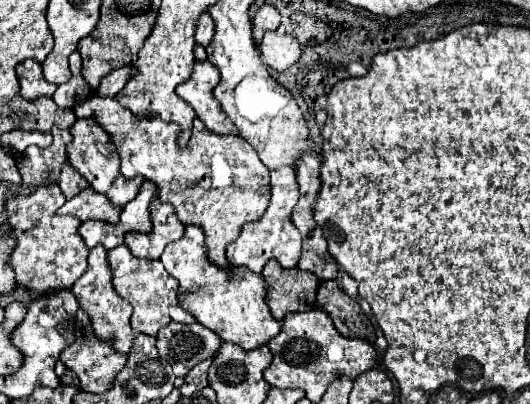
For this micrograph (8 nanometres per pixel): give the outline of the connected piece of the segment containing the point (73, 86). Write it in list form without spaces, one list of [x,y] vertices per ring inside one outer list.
[[[74,51],[74,53],[70,55],[72,79],[70,79],[68,83],[60,85],[60,87],[56,89],[56,93],[54,93],[54,97],[52,97],[58,107],[76,107],[76,105],[80,105],[80,103],[84,103],[84,101],[88,99],[90,89],[88,89],[86,81],[82,79],[80,69],[82,69],[82,59],[80,59],[80,53]]]

